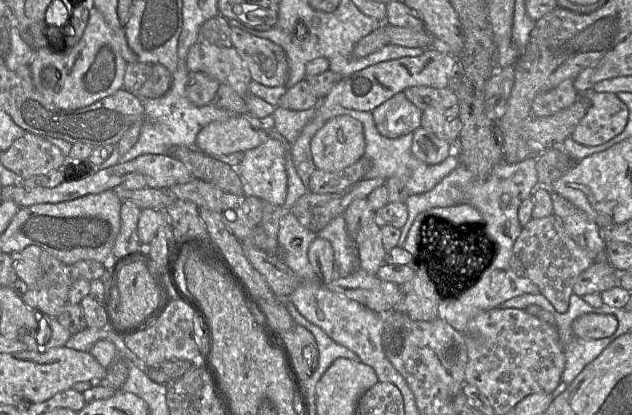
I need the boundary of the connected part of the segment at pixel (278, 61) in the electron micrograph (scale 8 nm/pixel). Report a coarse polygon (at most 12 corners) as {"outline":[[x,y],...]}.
{"outline":[[231,27],[231,41],[252,80],[286,85],[289,65],[281,46]]}

